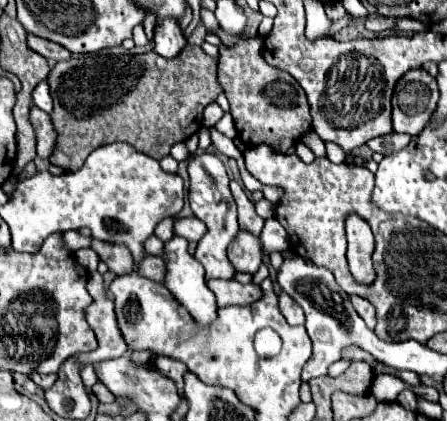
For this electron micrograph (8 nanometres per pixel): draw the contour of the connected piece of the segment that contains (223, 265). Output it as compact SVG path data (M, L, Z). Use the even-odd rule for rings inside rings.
M206 153L206 155L198 155L190 161L188 173L190 173L188 201L190 201L192 213L206 225L206 233L198 241L194 257L204 265L206 279L232 279L236 271L228 261L226 247L230 245L232 237L236 237L236 233L238 233L238 219L236 219L236 201L228 187L230 179L226 175L226 167L222 165L218 155Z

